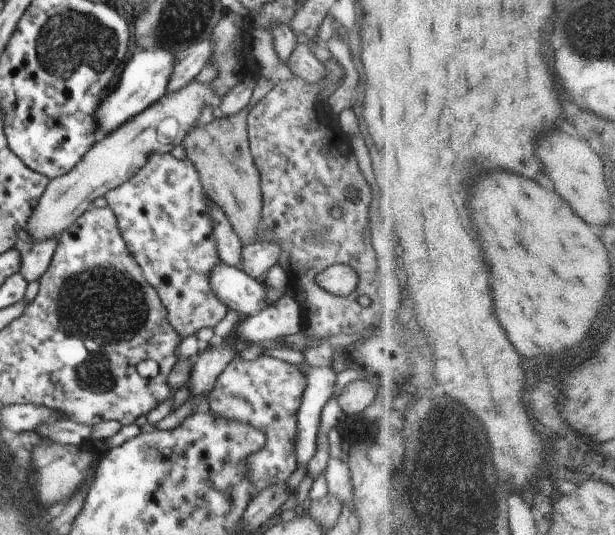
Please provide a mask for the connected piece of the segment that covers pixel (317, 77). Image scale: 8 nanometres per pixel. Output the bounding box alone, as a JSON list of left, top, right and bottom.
[288,44,327,84]

